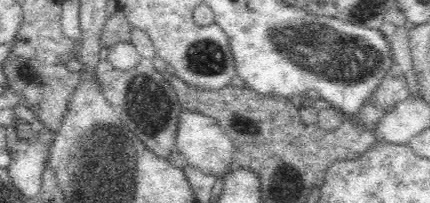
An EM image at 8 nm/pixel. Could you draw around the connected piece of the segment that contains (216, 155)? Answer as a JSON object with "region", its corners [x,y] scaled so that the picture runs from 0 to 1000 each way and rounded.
{"region":[[[423,547],[414,576],[414,675],[409,675],[409,734],[433,773],[442,833],[465,833],[474,852],[502,852],[521,842],[530,793],[544,773],[544,704],[535,665],[512,626],[512,606],[474,557],[460,547]]]}

